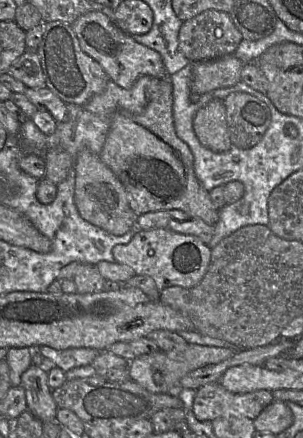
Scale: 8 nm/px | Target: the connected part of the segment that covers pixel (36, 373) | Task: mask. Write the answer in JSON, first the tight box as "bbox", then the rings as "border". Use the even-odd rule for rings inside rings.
{"bbox":[21,363,58,422],"border":[[[33,363],[22,374],[21,386],[25,391],[28,411],[42,422],[56,420],[58,406],[48,384],[47,370]]]}

